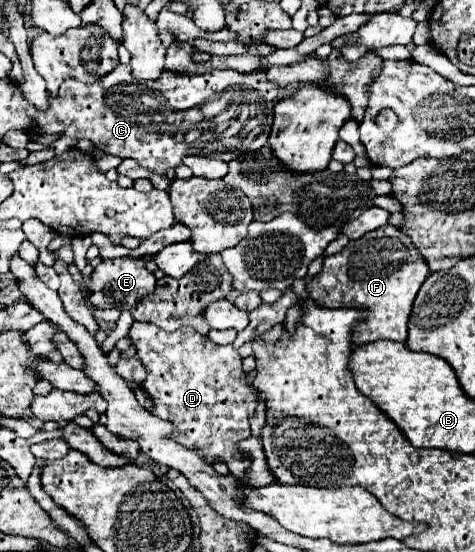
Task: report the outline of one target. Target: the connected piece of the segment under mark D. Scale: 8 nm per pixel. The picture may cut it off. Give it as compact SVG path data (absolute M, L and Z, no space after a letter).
M133 322L129 336L131 336L133 344L137 346L139 362L143 362L143 366L147 370L147 378L141 386L145 388L145 392L149 394L149 398L153 402L151 414L173 424L173 434L171 434L173 440L181 442L187 448L199 450L199 456L211 466L215 462L227 464L229 474L237 480L243 480L247 474L247 466L251 466L251 458L247 458L247 454L243 454L243 450L239 450L239 442L251 436L249 418L255 414L257 400L255 400L255 394L251 392L251 388L247 386L239 352L231 344L219 346L219 344L211 342L207 336L203 336L197 330L191 330L187 326L183 330L165 332L155 324Z

